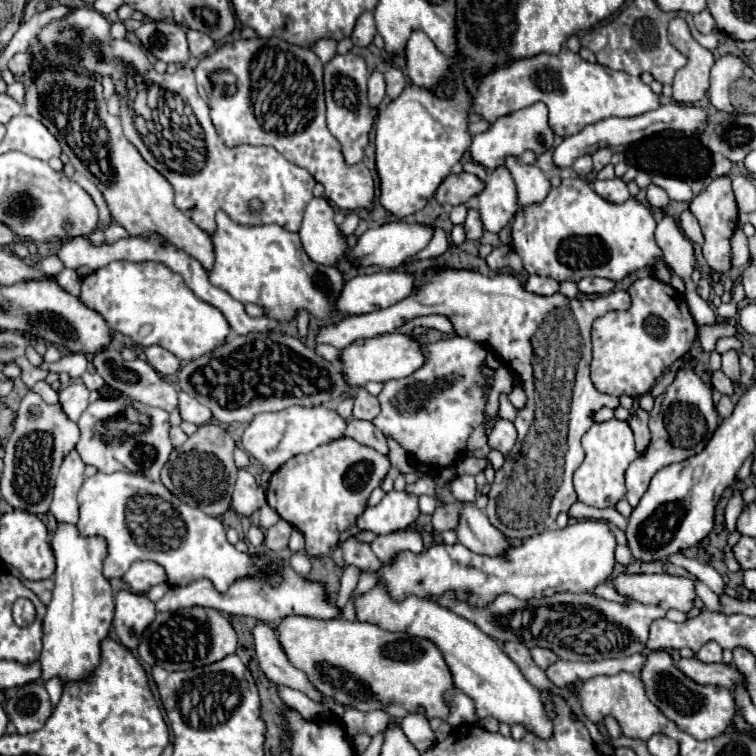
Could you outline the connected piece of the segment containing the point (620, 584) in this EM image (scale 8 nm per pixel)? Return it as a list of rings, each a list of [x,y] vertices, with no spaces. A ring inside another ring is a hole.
[[[619,574],[613,578],[613,586],[625,598],[633,598],[641,604],[655,604],[663,610],[675,608],[689,612],[695,598],[693,580],[671,574]]]

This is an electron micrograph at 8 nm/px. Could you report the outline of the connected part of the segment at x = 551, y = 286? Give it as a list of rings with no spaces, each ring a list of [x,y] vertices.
[[[529,276],[525,282],[525,288],[533,294],[539,294],[539,296],[551,296],[551,294],[559,292],[559,282],[549,280],[549,278],[541,278],[541,276]]]

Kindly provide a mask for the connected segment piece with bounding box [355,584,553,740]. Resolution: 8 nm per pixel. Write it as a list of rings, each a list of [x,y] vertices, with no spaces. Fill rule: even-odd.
[[[375,586],[369,592],[355,598],[355,612],[359,622],[377,624],[389,632],[405,632],[417,638],[429,638],[441,650],[447,666],[451,668],[455,686],[473,698],[475,716],[479,720],[491,716],[509,726],[521,724],[527,732],[537,738],[549,740],[553,736],[553,722],[549,720],[545,706],[541,702],[541,692],[527,682],[517,664],[497,646],[491,636],[485,636],[479,628],[473,628],[469,620],[441,608],[433,600],[425,600],[419,596],[407,596],[403,600],[393,600],[385,586]]]

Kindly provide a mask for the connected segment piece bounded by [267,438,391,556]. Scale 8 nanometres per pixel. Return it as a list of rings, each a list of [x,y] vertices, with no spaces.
[[[339,438],[329,444],[323,444],[315,448],[313,452],[293,456],[287,460],[273,476],[267,488],[267,504],[277,510],[277,514],[287,520],[293,528],[297,528],[303,538],[305,538],[305,552],[309,556],[325,556],[333,546],[339,544],[339,534],[349,530],[357,518],[363,514],[367,508],[367,498],[375,486],[381,484],[385,474],[389,472],[391,464],[389,458],[375,452],[369,446],[357,444],[355,440],[349,438]]]

